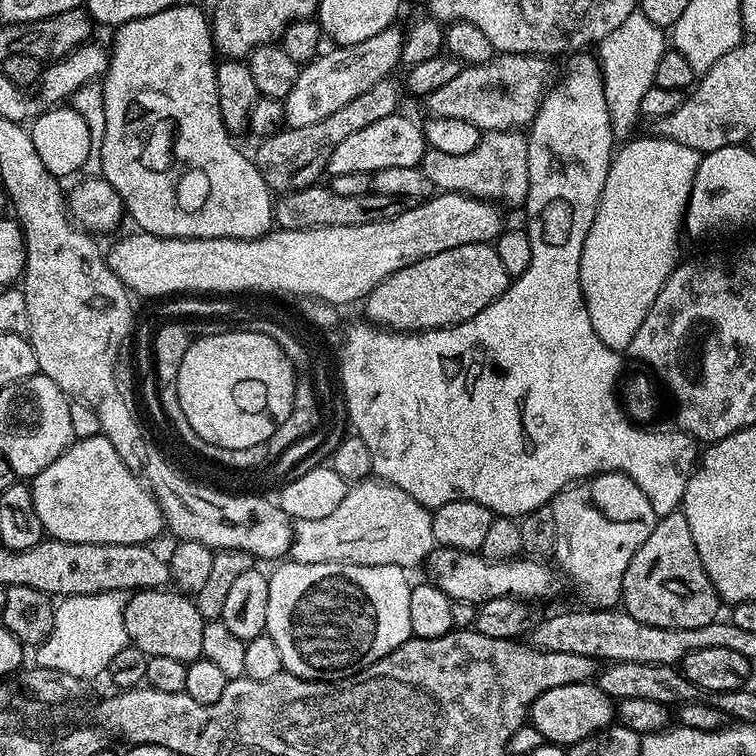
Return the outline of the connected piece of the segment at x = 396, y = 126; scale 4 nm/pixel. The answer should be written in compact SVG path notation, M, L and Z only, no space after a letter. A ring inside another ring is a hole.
M397 114L387 116L363 130L350 134L339 146L334 146L334 154L330 154L330 162L326 169L329 177L338 174L351 174L357 170L376 173L378 170L390 170L390 166L417 166L426 153L424 129L415 124L408 116Z

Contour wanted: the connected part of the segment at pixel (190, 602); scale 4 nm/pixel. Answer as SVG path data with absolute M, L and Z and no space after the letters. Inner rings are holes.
M161 588L133 591L128 596L123 618L131 645L148 656L173 658L191 663L201 657L202 630L205 620L196 609L195 599L179 590L168 592Z

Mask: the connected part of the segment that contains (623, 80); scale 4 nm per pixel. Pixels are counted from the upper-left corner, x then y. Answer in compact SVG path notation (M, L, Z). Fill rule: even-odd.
M639 10L625 18L611 34L606 34L598 45L600 73L606 90L606 110L610 114L612 139L623 142L637 131L636 123L641 123L640 107L642 96L654 84L654 69L666 50L666 32L646 18Z

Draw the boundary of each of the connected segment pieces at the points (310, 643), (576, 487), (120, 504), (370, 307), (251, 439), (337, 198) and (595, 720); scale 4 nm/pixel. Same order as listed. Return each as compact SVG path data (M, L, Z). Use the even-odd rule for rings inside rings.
M280 562L268 576L270 602L265 633L278 646L284 671L303 680L347 680L386 658L412 636L409 573L398 566L362 566L342 562Z
M597 472L595 476L587 477L561 490L552 499L550 507L554 510L554 523L558 529L554 560L559 571L572 579L577 594L584 599L581 601L587 607L615 609L615 604L617 607L621 603L624 594L622 578L626 578L626 566L630 566L630 558L638 554L638 546L642 546L642 542L650 538L650 530L654 530L658 519L650 498L646 498L646 494L638 490L638 482L634 482L626 474Z
M103 435L76 440L46 470L31 477L30 487L34 498L34 510L42 518L45 533L53 540L74 544L145 544L161 531L165 531L164 515L152 489L137 473L122 462L118 450Z
M467 244L454 246L454 250L442 250L430 258L422 258L402 270L387 276L374 291L369 292L362 308L371 323L394 332L429 332L431 328L449 328L451 324L461 324L474 314L486 310L508 289L510 278L498 259L492 244Z
M229 330L193 339L186 358L182 358L182 366L178 366L176 385L182 414L186 414L186 422L190 422L195 433L214 446L239 450L266 442L286 422L295 400L296 378L285 345L279 339Z
M317 182L311 188L283 193L274 204L275 223L290 230L322 226L366 226L366 222L382 222L398 214L406 214L406 210L418 203L414 198L406 198L403 194L382 194L375 190L357 195L336 194L330 186L324 185L323 188L322 185L323 183Z
M595 682L554 686L554 690L538 694L530 713L530 723L552 746L571 746L582 742L582 738L590 738L590 734L608 727L613 720L613 697L605 694Z

